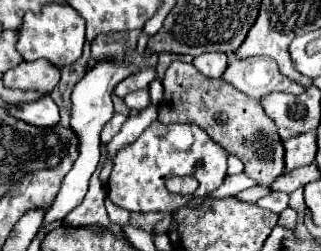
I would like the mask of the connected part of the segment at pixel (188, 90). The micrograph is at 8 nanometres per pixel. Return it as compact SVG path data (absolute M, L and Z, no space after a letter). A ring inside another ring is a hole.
M173 62L163 78L163 102L159 104L157 120L163 124L189 122L201 126L217 144L245 164L245 174L255 178L261 186L271 182L285 170L283 142L277 134L275 122L263 112L255 98L235 90L223 78L207 78L193 64Z

